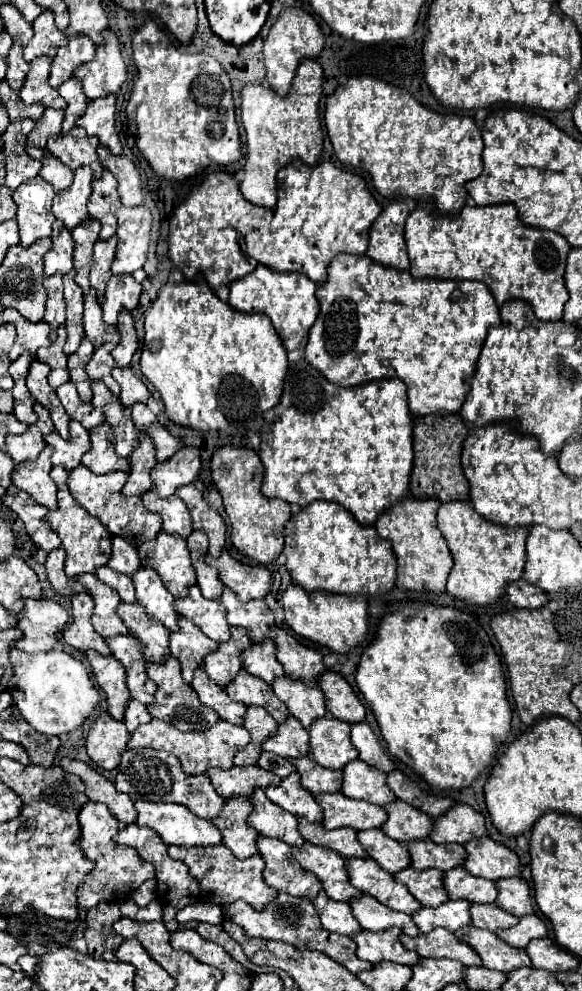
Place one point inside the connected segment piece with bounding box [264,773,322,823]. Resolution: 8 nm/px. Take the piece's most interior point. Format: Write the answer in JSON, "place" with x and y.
{"place":[290,795]}

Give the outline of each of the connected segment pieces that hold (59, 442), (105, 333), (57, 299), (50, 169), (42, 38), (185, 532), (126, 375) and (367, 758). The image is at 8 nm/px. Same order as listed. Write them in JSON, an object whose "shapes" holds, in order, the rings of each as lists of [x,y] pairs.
{"shapes":[[[[70,423],[70,439],[62,439],[56,431],[46,435],[44,441],[54,447],[52,465],[64,465],[66,471],[72,471],[80,465],[82,455],[90,449],[90,433],[78,423]]],[[[90,289],[84,299],[84,333],[94,347],[100,347],[106,341],[112,341],[112,343],[120,341],[118,329],[114,325],[104,323],[102,319],[102,307],[96,299],[94,289]]],[[[60,291],[48,295],[44,321],[52,327],[52,333],[54,333],[60,325],[64,325],[64,321],[66,321],[66,315],[64,315],[64,297],[62,297]]],[[[28,147],[26,149],[28,155],[32,159],[40,159],[42,161],[42,169],[40,169],[40,177],[50,183],[56,191],[64,191],[72,185],[72,171],[62,165],[58,159],[54,159],[54,155],[48,149],[38,149],[38,147]]],[[[44,11],[34,23],[34,37],[32,41],[26,45],[24,49],[24,59],[30,63],[34,61],[36,57],[48,57],[48,59],[54,59],[58,47],[66,45],[66,37],[62,31],[56,29],[54,25],[54,15],[50,11]]],[[[148,491],[142,495],[142,501],[144,501],[148,511],[162,515],[166,533],[180,535],[182,539],[186,539],[192,533],[190,513],[188,513],[188,509],[180,497],[172,495],[168,499],[160,499],[154,491]]],[[[130,367],[112,369],[112,377],[116,379],[116,383],[122,387],[120,391],[120,403],[124,407],[132,407],[134,403],[148,403],[150,399],[150,391],[148,387],[134,375],[134,371]]],[[[354,723],[352,725],[352,743],[360,753],[360,759],[384,773],[392,773],[396,763],[390,759],[386,749],[380,745],[378,737],[374,735],[368,723]]]]}

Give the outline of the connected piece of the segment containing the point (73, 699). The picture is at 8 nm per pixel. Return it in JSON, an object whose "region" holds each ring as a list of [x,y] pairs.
{"region":[[[20,649],[10,651],[14,677],[8,683],[8,693],[22,717],[44,735],[62,735],[76,731],[84,725],[90,713],[100,703],[100,693],[92,685],[82,661],[64,651],[48,653],[24,653]]]}

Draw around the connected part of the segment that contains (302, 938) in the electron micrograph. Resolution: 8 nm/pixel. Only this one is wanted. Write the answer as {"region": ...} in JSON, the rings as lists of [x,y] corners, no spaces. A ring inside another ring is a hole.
{"region":[[[278,893],[278,897],[264,911],[256,911],[250,905],[246,905],[244,901],[236,901],[232,905],[222,907],[222,913],[224,913],[224,919],[234,921],[236,925],[240,925],[248,937],[256,937],[256,939],[280,939],[284,943],[294,945],[296,949],[320,951],[320,953],[328,955],[330,959],[338,961],[340,965],[344,965],[352,973],[370,971],[374,967],[372,963],[362,961],[362,959],[356,957],[356,943],[352,941],[352,937],[330,933],[330,931],[322,929],[318,911],[316,911],[314,903],[308,901],[308,899],[292,897],[288,893]]]}

